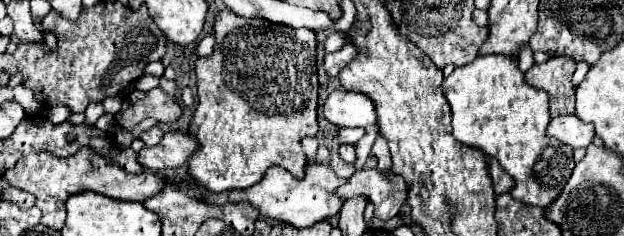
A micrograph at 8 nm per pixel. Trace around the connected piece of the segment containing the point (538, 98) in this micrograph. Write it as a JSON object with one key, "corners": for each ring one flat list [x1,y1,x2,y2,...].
{"corners":[[489,54,455,68,455,72,445,78,443,92,453,112,453,136,499,160,503,170,515,180,515,188,509,192,515,200,529,206,549,206,575,168,573,148,563,146,559,140,545,138,551,120,547,92,529,86,525,74,517,68,515,56]]}

